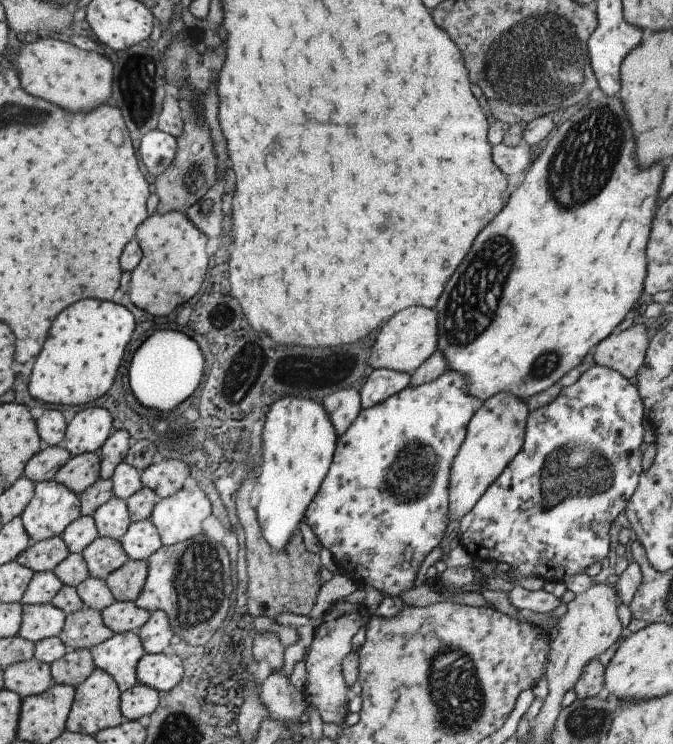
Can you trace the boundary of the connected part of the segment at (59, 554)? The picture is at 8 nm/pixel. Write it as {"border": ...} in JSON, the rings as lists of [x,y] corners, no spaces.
{"border":[[[60,536],[39,542],[30,542],[15,561],[33,572],[52,571],[70,552]]]}

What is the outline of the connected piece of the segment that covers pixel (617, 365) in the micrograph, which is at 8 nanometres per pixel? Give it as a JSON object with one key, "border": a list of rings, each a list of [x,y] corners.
{"border":[[[638,323],[631,325],[623,331],[612,332],[591,350],[594,364],[613,369],[621,374],[623,378],[633,378],[639,366],[642,365],[648,345],[646,330],[647,328]]]}

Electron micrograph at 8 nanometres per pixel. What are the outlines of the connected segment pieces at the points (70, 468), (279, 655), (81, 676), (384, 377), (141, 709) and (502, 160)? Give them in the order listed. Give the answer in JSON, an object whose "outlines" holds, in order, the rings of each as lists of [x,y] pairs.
{"outlines":[[[[83,453],[71,457],[63,466],[60,466],[53,480],[78,495],[99,478],[99,469],[99,454]]],[[[273,631],[256,632],[252,636],[254,662],[264,662],[267,672],[278,671],[283,666],[283,651],[279,637]]],[[[89,649],[69,650],[50,664],[52,682],[76,687],[93,672],[94,667]]],[[[379,367],[373,369],[360,388],[360,406],[369,408],[410,384],[410,374]]],[[[135,684],[120,694],[119,710],[127,721],[151,714],[159,702],[159,693],[148,686]]],[[[521,141],[515,147],[505,146],[503,143],[491,147],[493,164],[506,176],[521,174],[531,162],[529,155],[532,154],[530,147]]]]}

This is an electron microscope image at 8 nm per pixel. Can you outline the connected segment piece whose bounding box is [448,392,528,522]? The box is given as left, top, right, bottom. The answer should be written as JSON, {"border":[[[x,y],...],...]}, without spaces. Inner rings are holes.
{"border":[[[497,393],[477,406],[466,435],[451,463],[448,478],[448,522],[469,512],[485,489],[521,450],[528,415],[525,401],[511,393]]]}

